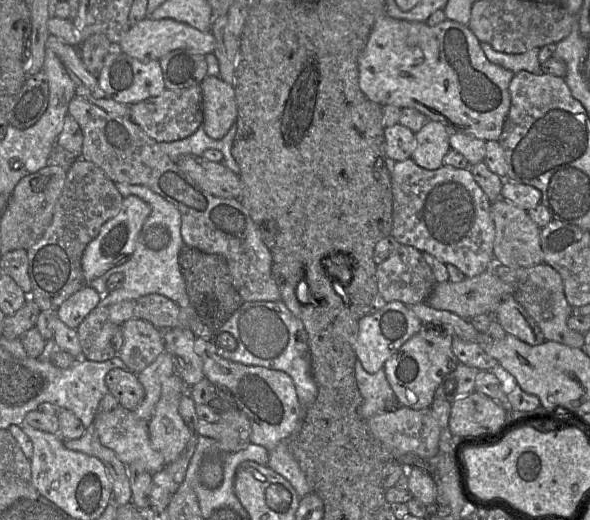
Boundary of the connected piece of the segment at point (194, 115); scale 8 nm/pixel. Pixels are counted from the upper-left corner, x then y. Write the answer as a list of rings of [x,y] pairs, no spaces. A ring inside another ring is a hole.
[[[200,85],[177,90],[167,90],[137,104],[131,105],[129,118],[151,139],[157,142],[173,142],[193,135],[202,127],[204,112],[203,95]]]

